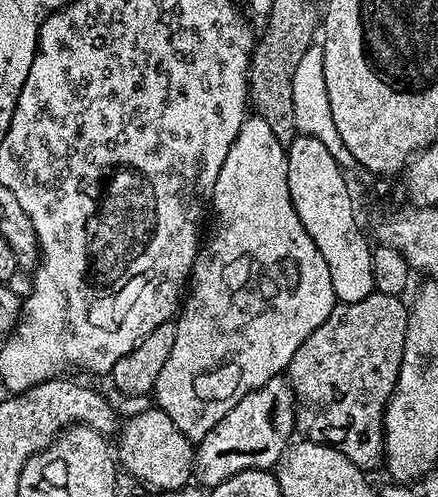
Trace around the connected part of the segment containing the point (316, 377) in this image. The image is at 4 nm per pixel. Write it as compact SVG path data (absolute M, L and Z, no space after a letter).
M373 293L362 301L337 302L319 332L298 345L286 372L296 398L296 431L338 449L365 473L384 463L384 414L402 365L408 312L399 295Z

